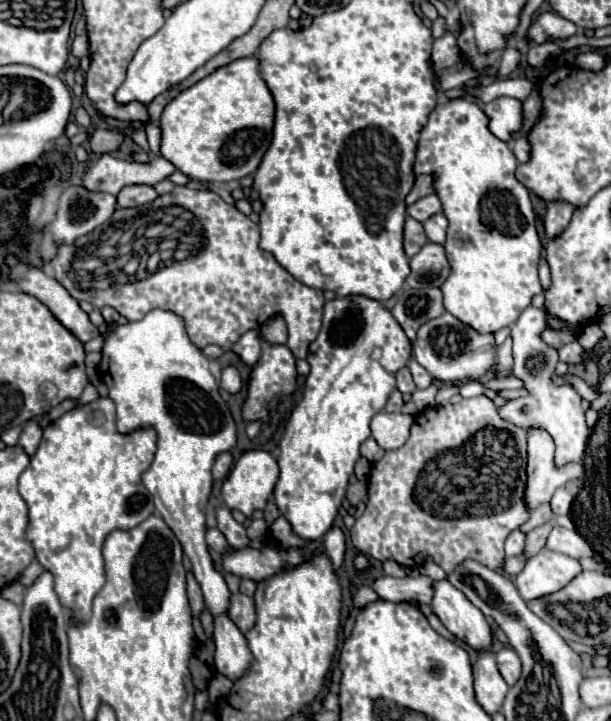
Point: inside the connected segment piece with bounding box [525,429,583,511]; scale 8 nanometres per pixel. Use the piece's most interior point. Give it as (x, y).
(543, 477)

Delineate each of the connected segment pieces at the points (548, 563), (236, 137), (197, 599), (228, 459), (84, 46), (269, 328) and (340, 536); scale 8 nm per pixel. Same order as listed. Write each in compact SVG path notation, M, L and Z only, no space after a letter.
M541 549L525 563L523 571L517 575L515 585L521 597L525 601L531 601L559 591L577 573L581 573L581 565L577 559L549 549Z
M245 57L237 59L217 71L213 71L209 77L197 81L189 89L181 91L169 105L165 105L161 113L161 155L175 165L183 175L207 181L207 183L229 183L237 181L245 175L251 175L257 171L263 153L267 151L271 143L271 131L273 131L273 115L275 115L275 103L271 97L271 91L267 89L261 73L259 73L259 61L257 57Z
M189 571L189 573L187 573L187 595L189 595L191 613L193 613L195 617L199 617L205 605L203 605L203 593L201 593L201 587L199 587L199 583L195 581L193 571Z
M219 453L217 459L215 459L215 465L213 465L213 477L215 479L225 479L229 469L233 465L233 457L231 453Z
M86 35L75 37L71 46L71 53L78 59L90 54L88 37Z
M271 317L265 325L261 325L261 335L271 345L283 345L287 341L287 325L281 317Z
M333 526L325 535L323 541L333 569L337 571L342 565L346 549L344 534L340 528Z

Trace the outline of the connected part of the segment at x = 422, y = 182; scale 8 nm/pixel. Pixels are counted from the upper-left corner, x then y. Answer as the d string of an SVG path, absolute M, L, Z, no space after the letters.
M419 175L415 179L415 185L413 185L411 193L407 195L407 205L415 203L417 199L421 199L421 197L425 197L429 193L433 193L433 179L435 179L433 175Z

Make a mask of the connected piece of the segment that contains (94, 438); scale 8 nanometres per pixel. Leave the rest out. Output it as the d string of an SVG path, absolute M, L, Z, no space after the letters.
M99 397L91 403L85 403L85 405L79 405L67 413L63 413L59 419L51 421L45 429L43 429L43 439L35 451L35 455L31 457L31 463L29 467L21 473L19 477L19 493L21 497L25 499L25 503L29 505L29 517L31 517L31 523L29 523L29 529L27 529L27 539L33 543L35 551L37 551L37 559L39 563L53 573L55 577L55 591L63 603L63 607L67 607L71 611L71 621L73 623L85 623L89 621L91 617L91 603L93 603L93 597L99 593L99 589L103 587L105 583L105 569L103 569L103 563L101 563L101 547L103 547L103 541L105 537L115 531L115 529L133 529L137 527L141 521L145 521L151 513L155 513L155 507L153 507L153 497L149 495L149 491L143 487L141 483L141 475L143 471L149 469L153 457L155 457L155 451L157 451L157 433L153 427L145 427L145 429L137 429L133 433L117 433L117 425L115 425L115 405L109 397Z

